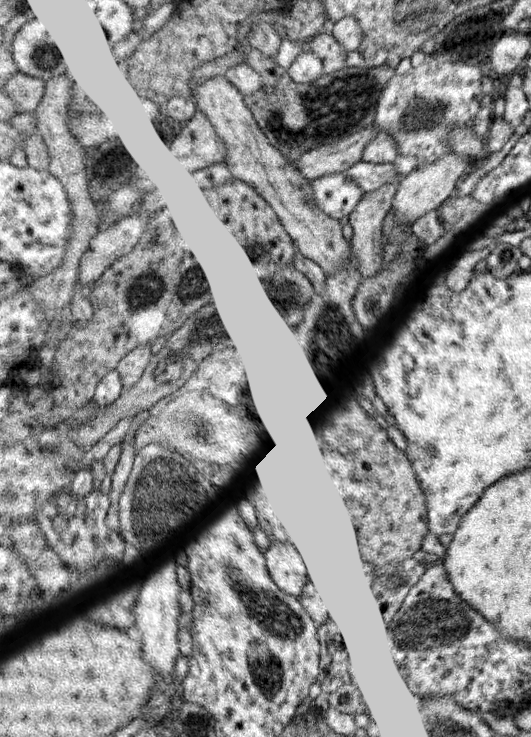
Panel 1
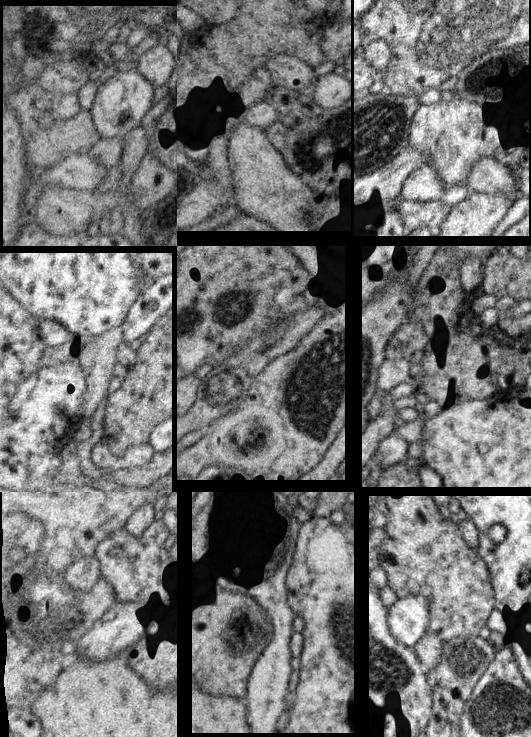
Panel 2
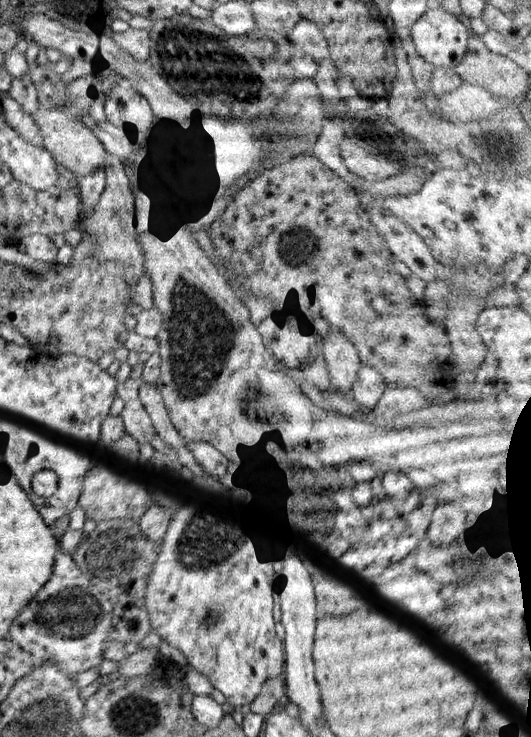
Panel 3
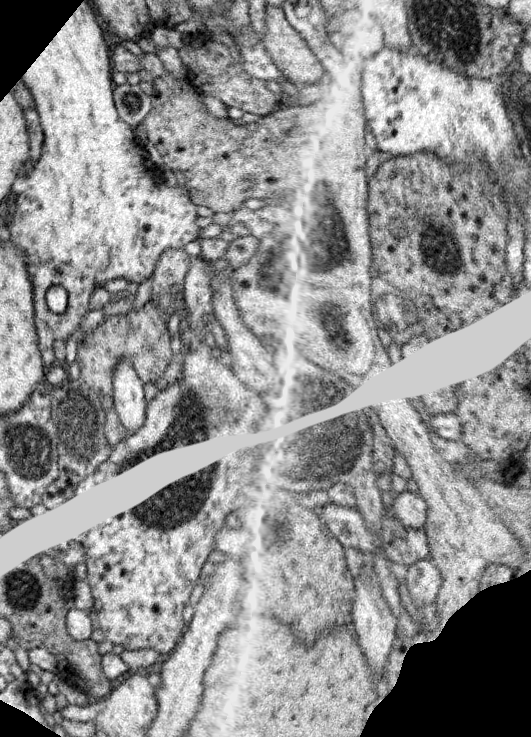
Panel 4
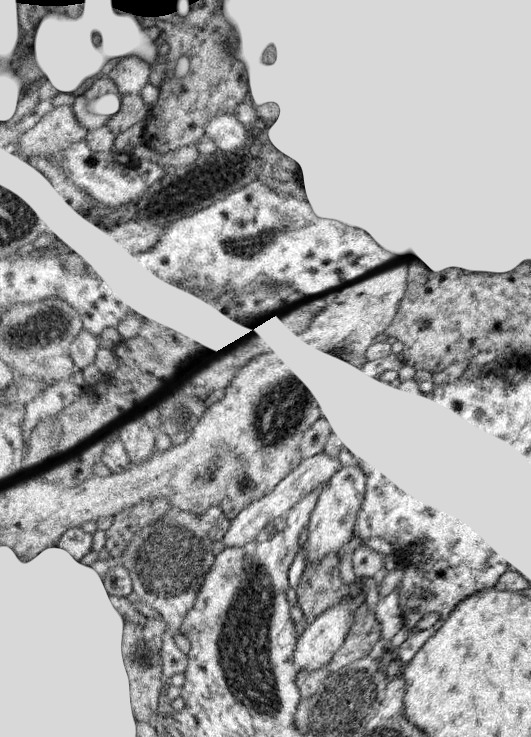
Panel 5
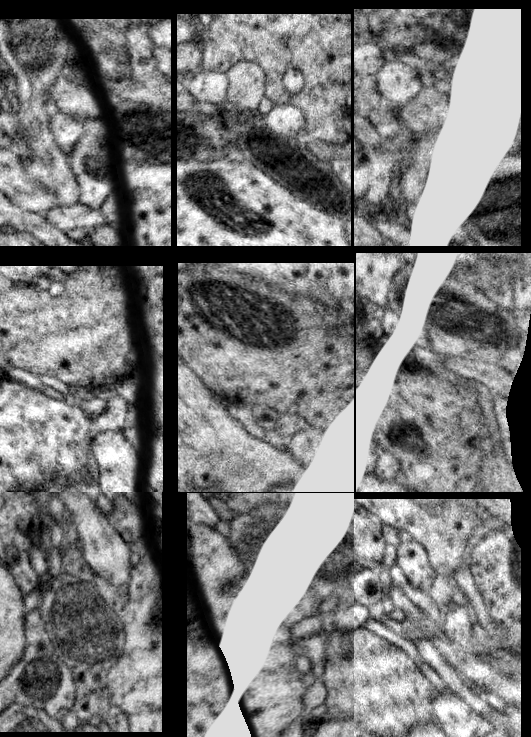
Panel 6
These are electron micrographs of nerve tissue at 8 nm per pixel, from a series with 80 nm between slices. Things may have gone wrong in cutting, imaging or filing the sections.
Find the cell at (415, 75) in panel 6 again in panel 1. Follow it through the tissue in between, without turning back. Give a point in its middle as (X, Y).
(43, 45)

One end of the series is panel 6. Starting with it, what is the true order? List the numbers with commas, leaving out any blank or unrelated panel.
6, 5, 4, 3, 2, 1

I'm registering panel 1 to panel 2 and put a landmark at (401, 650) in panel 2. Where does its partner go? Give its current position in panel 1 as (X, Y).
(285, 593)

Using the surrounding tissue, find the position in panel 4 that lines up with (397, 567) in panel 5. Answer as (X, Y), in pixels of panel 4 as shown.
(96, 285)

